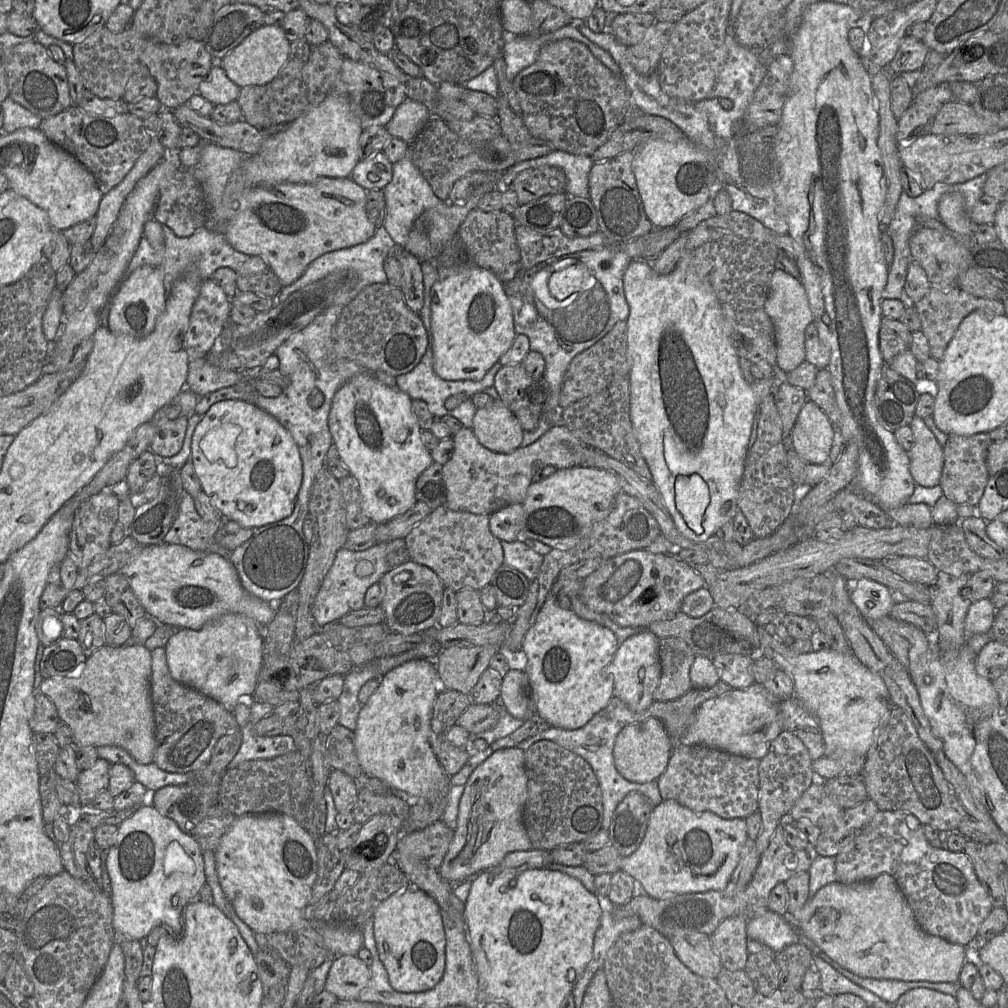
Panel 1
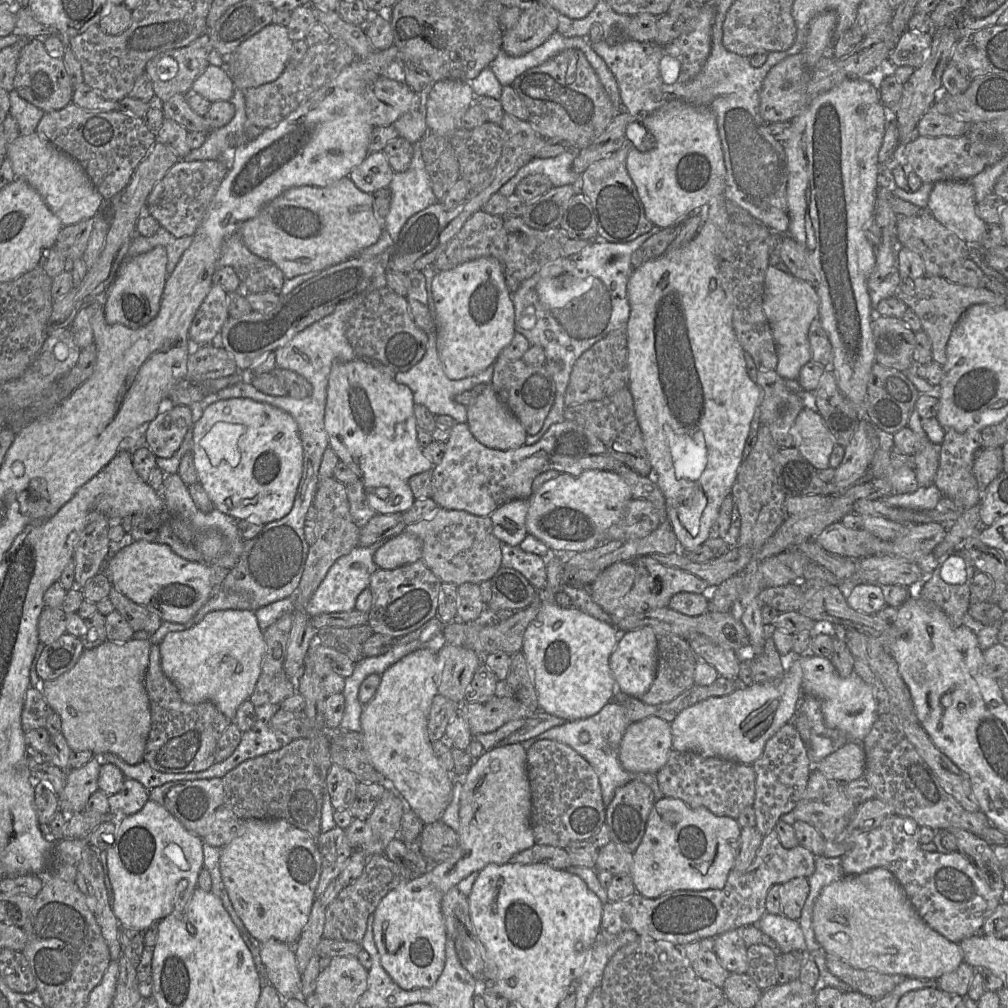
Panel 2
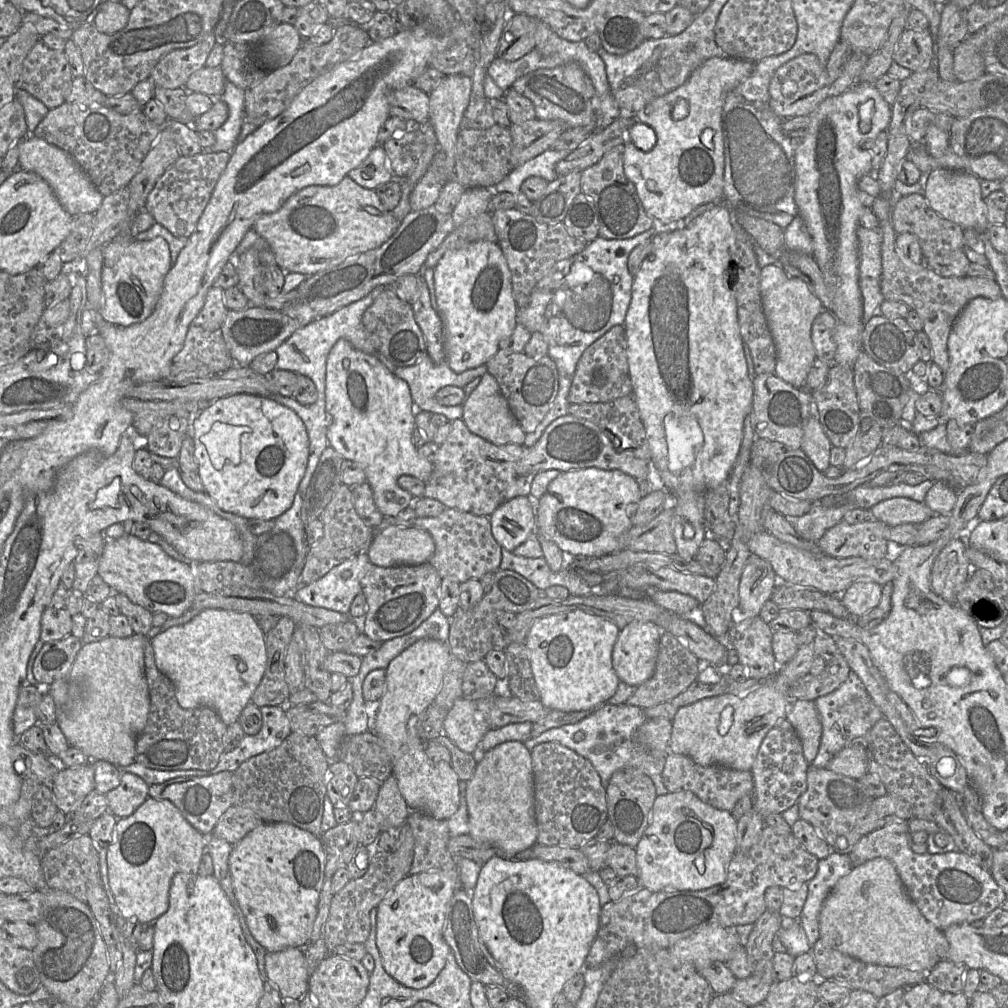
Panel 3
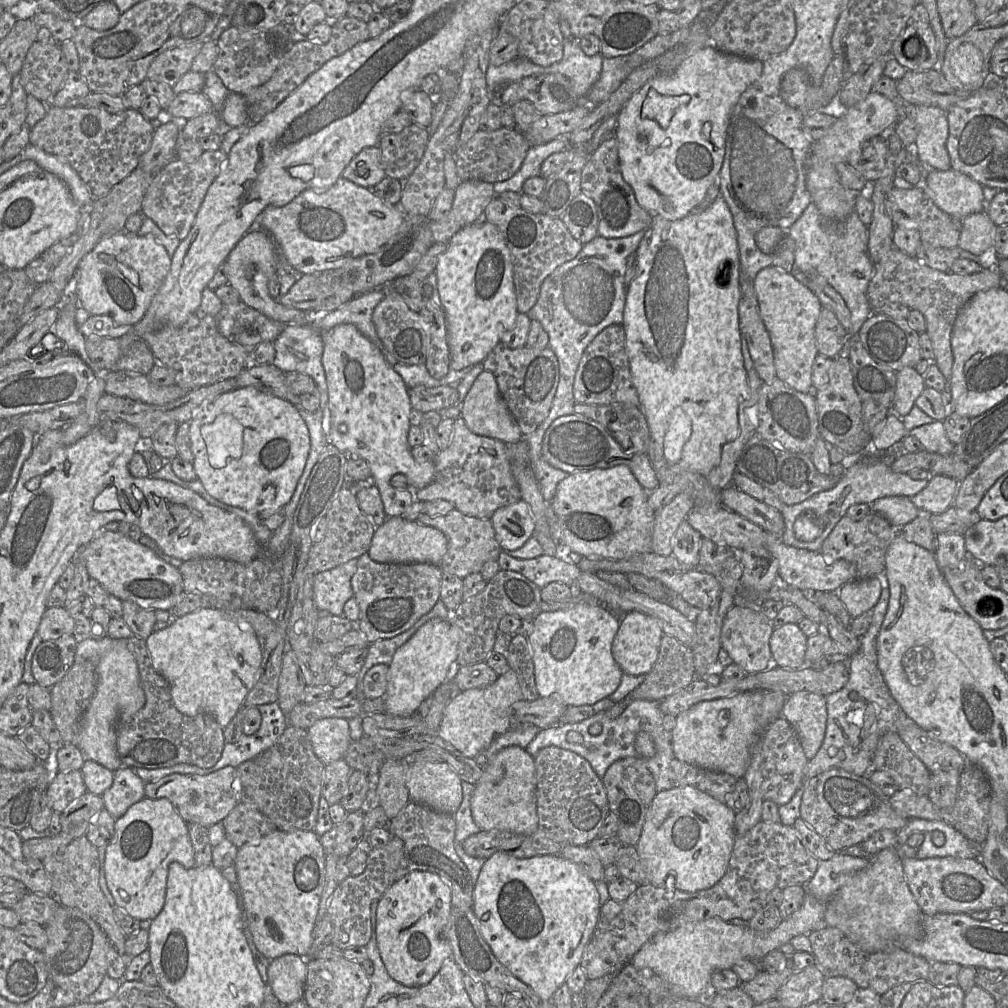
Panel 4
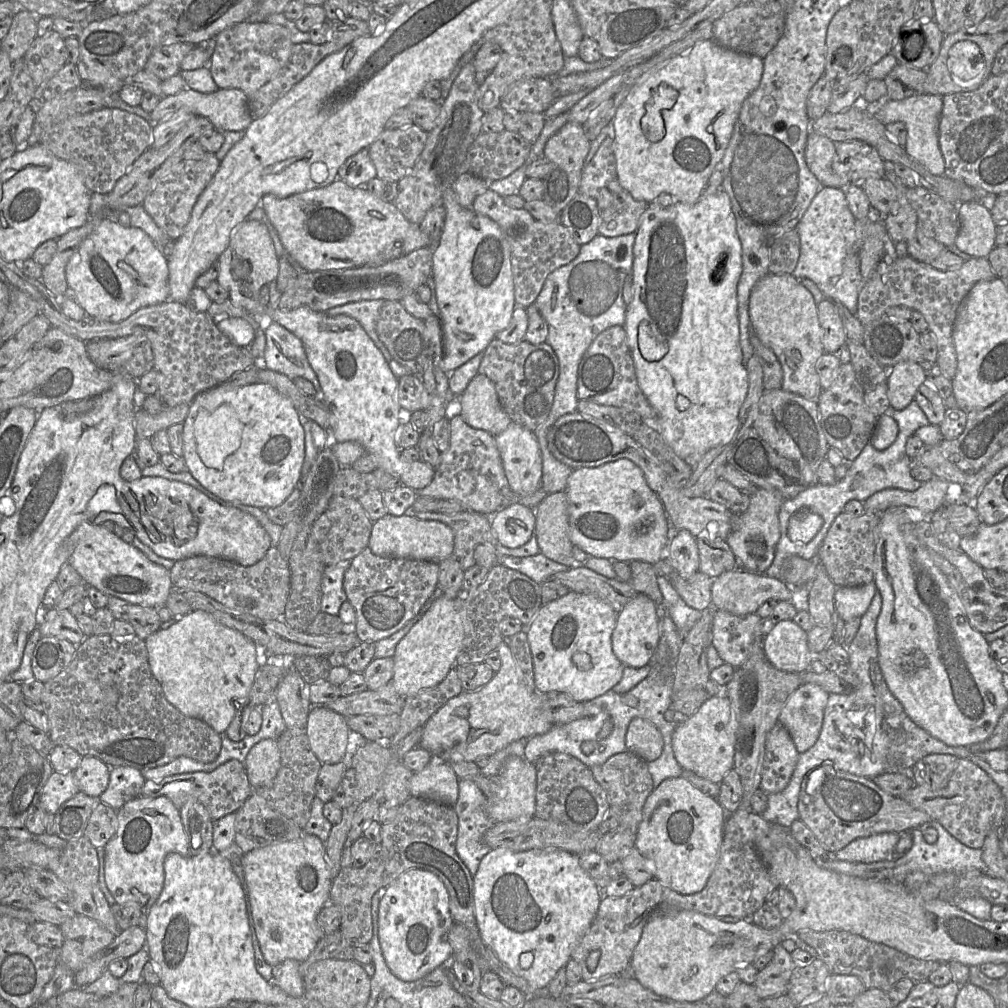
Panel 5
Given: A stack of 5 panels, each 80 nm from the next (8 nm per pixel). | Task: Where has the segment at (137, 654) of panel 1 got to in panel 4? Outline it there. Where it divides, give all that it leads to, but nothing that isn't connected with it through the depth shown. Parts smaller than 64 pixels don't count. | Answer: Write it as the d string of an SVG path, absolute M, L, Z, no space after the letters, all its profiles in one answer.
M109 636L100 640L80 639L74 662L89 660L96 666L97 682L89 706L80 718L77 747L86 760L93 760L112 772L123 767L116 748L116 726L120 716L132 716L145 704L145 694L140 686L137 663L127 648L126 638Z

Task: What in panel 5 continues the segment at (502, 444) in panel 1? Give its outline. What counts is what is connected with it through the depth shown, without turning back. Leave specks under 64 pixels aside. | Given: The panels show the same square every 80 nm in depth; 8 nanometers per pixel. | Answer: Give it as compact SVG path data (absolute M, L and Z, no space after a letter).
M477 374L461 395L461 416L475 429L496 436L512 422L500 405L494 383Z

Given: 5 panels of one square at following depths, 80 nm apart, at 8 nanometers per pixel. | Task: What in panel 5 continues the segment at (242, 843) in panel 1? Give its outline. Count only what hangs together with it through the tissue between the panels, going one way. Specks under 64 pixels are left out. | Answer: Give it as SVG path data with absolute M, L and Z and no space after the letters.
M304 834L295 841L258 848L244 854L243 867L254 928L265 961L273 967L287 959L304 962L324 936L317 924L317 916L329 903L333 882L324 842L315 835Z

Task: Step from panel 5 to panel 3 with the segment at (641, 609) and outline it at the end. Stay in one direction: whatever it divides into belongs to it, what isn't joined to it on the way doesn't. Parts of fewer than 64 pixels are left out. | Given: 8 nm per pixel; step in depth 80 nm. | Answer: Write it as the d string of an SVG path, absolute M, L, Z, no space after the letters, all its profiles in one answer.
M633 621L620 630L612 665L620 681L640 686L656 669L661 629L652 622Z

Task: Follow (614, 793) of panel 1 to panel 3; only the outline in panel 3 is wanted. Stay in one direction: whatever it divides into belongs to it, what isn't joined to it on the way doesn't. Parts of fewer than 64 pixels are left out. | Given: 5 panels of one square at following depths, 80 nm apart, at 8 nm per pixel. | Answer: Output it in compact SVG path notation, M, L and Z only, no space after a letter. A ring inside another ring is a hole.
M607 703L578 723L547 730L538 737L531 737L523 744L528 751L541 743L547 742L558 743L573 750L591 763L605 788L616 771L626 767L635 767L651 778L657 796L661 796L669 793L662 780L666 757L655 758L647 749L643 749L639 744L633 742L634 732L646 721L644 709L638 706ZM578 731L585 733L585 740L582 742L575 742L573 739L574 734Z

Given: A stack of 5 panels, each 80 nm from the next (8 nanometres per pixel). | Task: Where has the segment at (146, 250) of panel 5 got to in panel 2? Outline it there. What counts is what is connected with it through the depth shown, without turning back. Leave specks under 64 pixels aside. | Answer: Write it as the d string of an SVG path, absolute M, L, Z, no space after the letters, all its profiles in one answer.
M163 246L123 259L114 281L107 290L104 313L107 323L122 324L136 329L145 326L156 317L167 281L167 262L167 252Z

